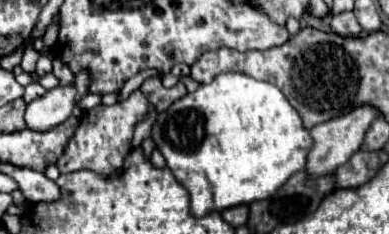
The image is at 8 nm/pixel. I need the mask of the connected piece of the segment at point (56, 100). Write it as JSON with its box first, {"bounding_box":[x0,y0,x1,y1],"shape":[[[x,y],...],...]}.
{"bounding_box":[26,70,90,130],"shape":[[[88,70],[78,72],[74,82],[68,86],[56,86],[44,96],[36,98],[26,108],[26,126],[32,130],[50,130],[62,124],[74,110],[74,104],[80,102],[90,92],[90,74]]]}

